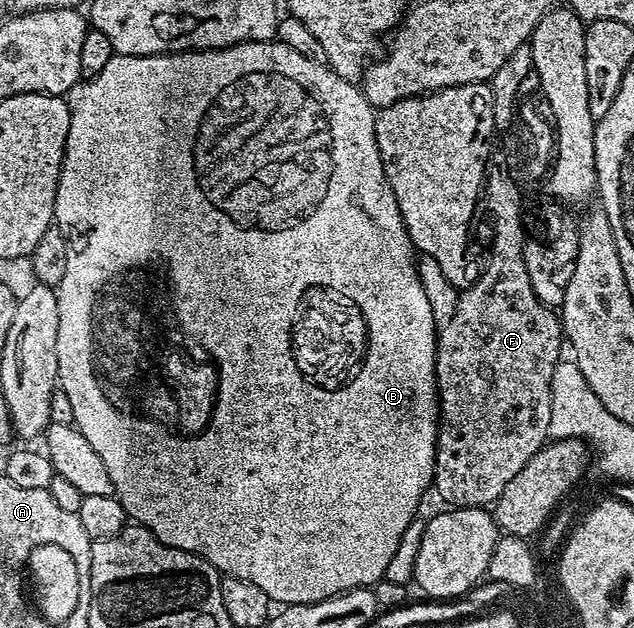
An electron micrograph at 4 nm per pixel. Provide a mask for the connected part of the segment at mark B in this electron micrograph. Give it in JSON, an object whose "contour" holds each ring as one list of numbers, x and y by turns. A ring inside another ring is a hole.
{"contour":[[279,41,266,43,239,43,233,47,219,47,217,51,177,51,167,55,118,55,113,53,110,61,106,61,102,73,81,78,80,82,68,90,66,96,70,109,70,129,66,133,66,149,64,150,64,164,58,177,58,193,54,197,54,226,66,237,66,274,62,279,76,279,76,281,61,281,60,285,76,287,76,295,84,309,93,312,93,306,98,300,106,306,112,307,112,323,108,323,108,331,104,335,96,335,96,339,136,339,132,343,132,375,128,375,128,363,120,363,116,367,116,387,120,391,132,391,132,395,120,395,124,399,124,407,128,407,128,415,132,419,124,419,124,415,116,415,108,400,108,392,100,376,97,375,94,362,82,353,80,357,74,357,74,371,68,373,66,381,58,381,59,390,66,393,70,405,74,408,72,423,90,441,90,446,97,451,98,457,106,464,106,473,110,473,112,490,117,499,126,509,129,520,133,524,148,528,154,533,158,541,170,545,174,549,192,551,195,555,201,555,214,565,221,576,233,575,242,581,250,581,250,585,258,585,262,593,268,595,269,600,276,605,290,603,317,603,326,597,334,597,343,591,349,591,355,587,372,587,380,582,387,573,387,565,394,557,398,549,402,535,412,519,417,518,420,507,420,498,424,490,433,486,432,474,436,468,436,434,440,428,440,394,436,392,436,336,438,328,434,321,434,313,430,313,430,301,426,298,426,289,422,289,422,281,416,272,417,252,412,246,412,239,408,235,406,225,400,216,398,201,394,197,394,189,390,189,390,181,386,181,386,173,382,165,382,157,378,153,378,141,374,133,376,124,376,111,364,96,363,90,353,80,338,77,327,63,310,61,302,57,302,53,294,53,286,45],[168,267,168,275,160,271],[344,279,344,287,348,287,348,295,356,295,360,303,364,303,364,311,368,311,368,323,372,323,372,355,368,355,368,367,364,367,364,375,352,383,352,387,345,391,336,391,336,395,328,395,328,391,315,391,308,383,296,375,294,363,298,359,288,355,288,319,292,319,292,307,296,307,296,298,300,290,308,287,308,283,340,283],[192,335,196,339,204,339,208,347,220,359,220,367,224,371,224,387,220,390,220,408,216,410,216,423,212,423,212,431,204,435,204,439,196,439,192,443]]}

